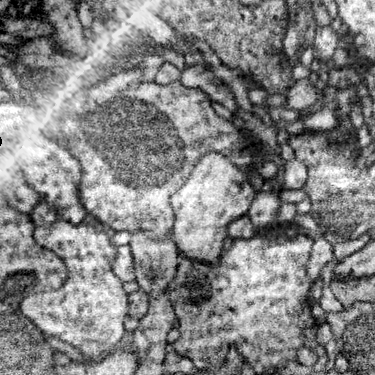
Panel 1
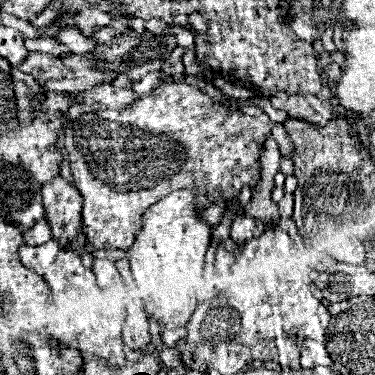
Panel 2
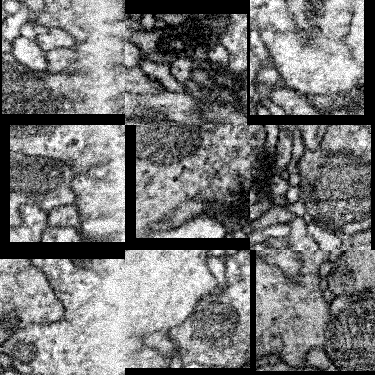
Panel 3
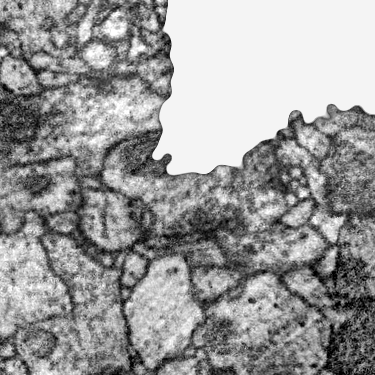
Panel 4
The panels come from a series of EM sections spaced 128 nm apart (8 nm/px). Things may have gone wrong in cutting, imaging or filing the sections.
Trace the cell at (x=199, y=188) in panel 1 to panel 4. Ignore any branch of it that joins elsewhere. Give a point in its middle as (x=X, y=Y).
(x=162, y=314)

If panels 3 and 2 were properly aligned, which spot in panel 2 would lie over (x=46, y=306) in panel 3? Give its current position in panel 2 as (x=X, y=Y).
(x=37, y=298)

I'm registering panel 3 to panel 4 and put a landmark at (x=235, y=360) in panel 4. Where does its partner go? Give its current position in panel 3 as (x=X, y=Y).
(x=225, y=348)

